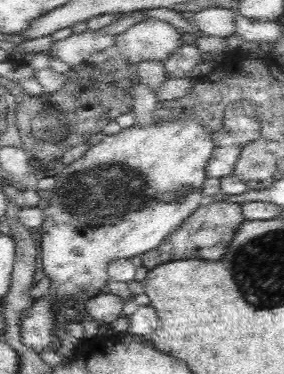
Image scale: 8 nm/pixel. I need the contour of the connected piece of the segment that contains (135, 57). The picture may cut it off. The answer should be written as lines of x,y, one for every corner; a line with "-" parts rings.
148,17
131,25
123,35
115,36
113,43
121,47
121,55
131,63
145,60
159,60
164,63
185,45
180,35
169,21

